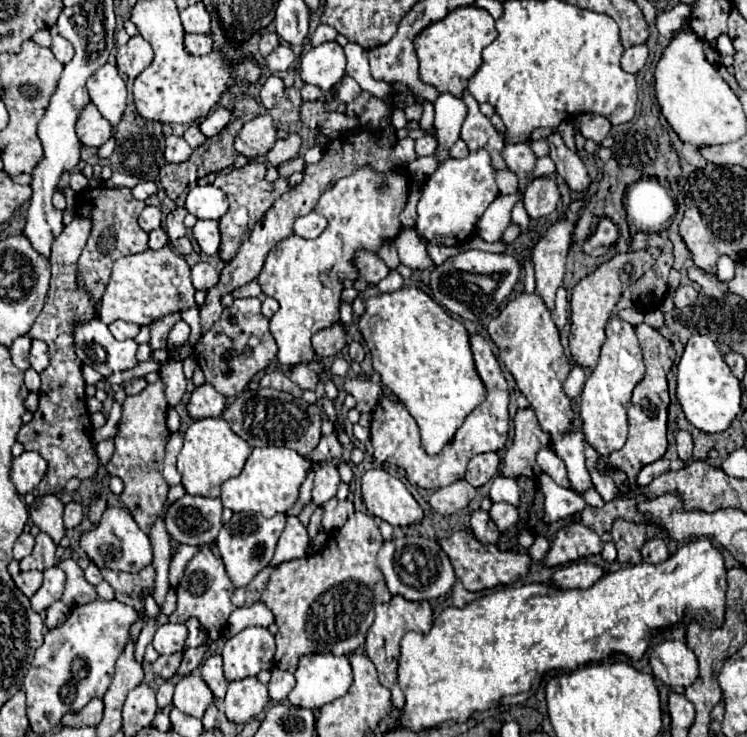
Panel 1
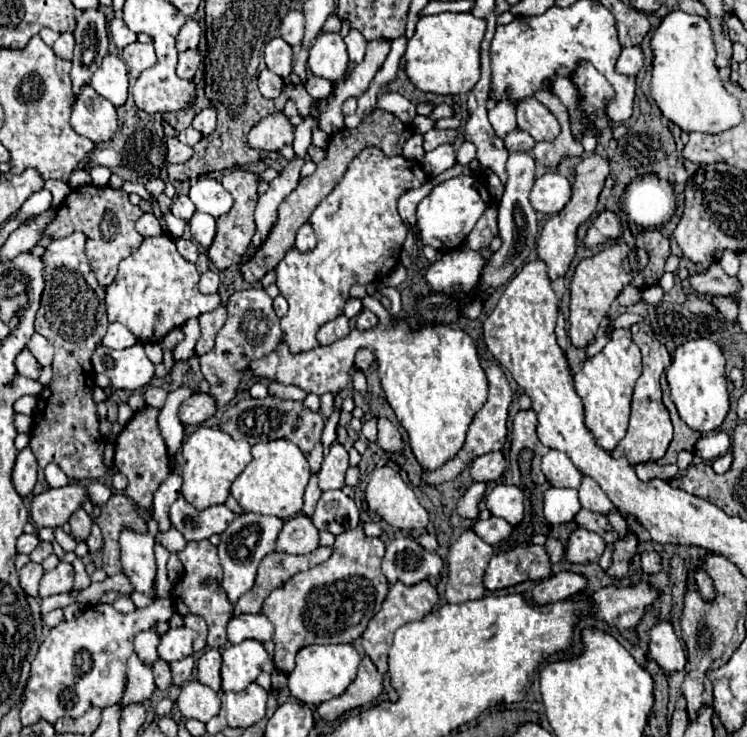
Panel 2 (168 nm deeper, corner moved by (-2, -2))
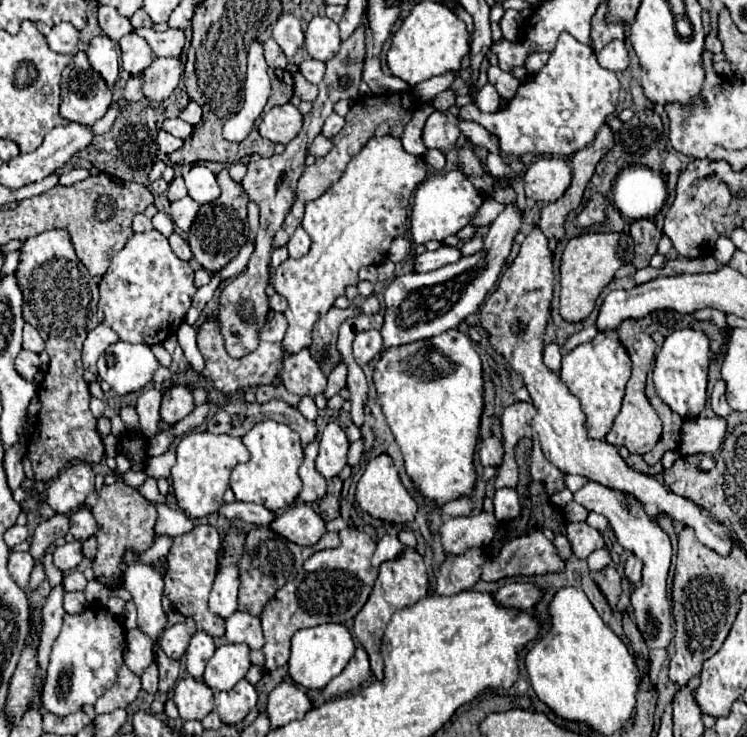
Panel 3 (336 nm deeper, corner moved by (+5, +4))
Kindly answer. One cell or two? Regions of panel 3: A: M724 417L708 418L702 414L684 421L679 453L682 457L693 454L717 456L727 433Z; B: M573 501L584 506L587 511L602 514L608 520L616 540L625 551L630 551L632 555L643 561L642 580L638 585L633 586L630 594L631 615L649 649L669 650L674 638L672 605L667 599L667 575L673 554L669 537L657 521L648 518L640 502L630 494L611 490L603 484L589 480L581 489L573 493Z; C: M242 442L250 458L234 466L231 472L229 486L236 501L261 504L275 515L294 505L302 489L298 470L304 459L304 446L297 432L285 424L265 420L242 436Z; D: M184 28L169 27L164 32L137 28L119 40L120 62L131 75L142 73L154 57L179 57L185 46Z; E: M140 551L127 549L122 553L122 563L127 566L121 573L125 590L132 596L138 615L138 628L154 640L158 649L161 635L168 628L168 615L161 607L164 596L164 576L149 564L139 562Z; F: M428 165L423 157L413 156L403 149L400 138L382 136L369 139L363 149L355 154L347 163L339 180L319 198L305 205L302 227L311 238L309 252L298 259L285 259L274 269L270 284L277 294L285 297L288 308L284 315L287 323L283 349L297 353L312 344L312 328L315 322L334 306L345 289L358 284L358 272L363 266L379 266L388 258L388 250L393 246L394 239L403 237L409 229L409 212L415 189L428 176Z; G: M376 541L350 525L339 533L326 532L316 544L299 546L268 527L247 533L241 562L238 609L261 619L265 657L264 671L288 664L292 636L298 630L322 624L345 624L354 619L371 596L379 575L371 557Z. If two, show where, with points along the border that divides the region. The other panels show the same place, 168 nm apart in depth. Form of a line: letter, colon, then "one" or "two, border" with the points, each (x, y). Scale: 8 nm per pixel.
A: one
B: one
C: one
D: two, border (132, 33), (140, 35), (148, 43), (154, 56)
E: one
F: one
G: two, border (338, 533), (338, 545), (315, 551), (297, 573), (265, 603), (260, 616)

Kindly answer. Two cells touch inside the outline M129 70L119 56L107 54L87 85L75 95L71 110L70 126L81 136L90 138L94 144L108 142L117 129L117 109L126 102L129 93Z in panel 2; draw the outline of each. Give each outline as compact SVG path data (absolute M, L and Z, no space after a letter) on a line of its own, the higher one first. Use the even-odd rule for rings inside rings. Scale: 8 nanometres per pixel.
M107 54L102 60L89 83L100 97L106 98L116 107L123 106L129 93L129 70L126 63L119 56Z
M91 83L84 85L71 110L70 126L81 136L90 138L94 144L108 142L117 129L117 109L92 89Z

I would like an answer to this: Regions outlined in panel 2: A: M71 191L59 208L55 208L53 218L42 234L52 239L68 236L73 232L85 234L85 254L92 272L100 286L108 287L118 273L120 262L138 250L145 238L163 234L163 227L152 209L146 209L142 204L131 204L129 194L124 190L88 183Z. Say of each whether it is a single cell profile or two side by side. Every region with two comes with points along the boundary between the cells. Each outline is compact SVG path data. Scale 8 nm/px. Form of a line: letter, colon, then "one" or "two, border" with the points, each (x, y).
A: two, border (146, 209), (134, 224), (137, 232), (144, 239)

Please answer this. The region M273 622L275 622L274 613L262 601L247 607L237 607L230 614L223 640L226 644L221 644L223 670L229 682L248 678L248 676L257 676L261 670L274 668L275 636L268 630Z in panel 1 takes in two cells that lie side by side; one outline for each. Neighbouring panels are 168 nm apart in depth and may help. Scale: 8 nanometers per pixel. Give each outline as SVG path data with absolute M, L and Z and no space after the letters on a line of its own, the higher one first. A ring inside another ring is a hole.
M262 601L247 607L237 607L228 618L224 638L238 634L244 628L252 626L269 627L273 622L275 622L274 613Z
M252 626L244 628L238 634L224 638L224 641L226 641L226 644L221 644L221 655L224 674L229 682L248 678L248 676L257 676L261 670L272 670L274 668L275 636L270 633L268 627Z

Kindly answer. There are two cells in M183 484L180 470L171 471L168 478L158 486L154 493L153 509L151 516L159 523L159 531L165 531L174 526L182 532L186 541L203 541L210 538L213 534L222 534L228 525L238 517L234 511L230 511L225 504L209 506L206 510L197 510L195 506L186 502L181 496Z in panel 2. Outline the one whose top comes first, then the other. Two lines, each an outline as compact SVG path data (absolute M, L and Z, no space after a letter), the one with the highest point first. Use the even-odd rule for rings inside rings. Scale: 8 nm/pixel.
M176 469L171 471L168 478L158 486L154 493L151 516L159 523L159 531L171 528L169 510L170 506L181 496L182 484L180 470Z
M179 496L170 506L171 526L182 532L186 541L203 541L213 534L222 534L228 525L238 517L225 504L209 506L206 510L197 510L195 506Z

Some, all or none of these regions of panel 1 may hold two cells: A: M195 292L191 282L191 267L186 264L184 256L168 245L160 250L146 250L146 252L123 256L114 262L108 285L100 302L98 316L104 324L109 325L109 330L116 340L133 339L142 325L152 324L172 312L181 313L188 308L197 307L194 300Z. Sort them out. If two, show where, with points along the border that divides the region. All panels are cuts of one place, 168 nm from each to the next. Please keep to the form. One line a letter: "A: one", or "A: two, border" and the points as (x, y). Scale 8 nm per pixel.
A: two, border (108, 324), (114, 319), (123, 319), (137, 323), (140, 326)

